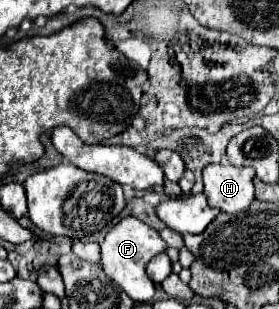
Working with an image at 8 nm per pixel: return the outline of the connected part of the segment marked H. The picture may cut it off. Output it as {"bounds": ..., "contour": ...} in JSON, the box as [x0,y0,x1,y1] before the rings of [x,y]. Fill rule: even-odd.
{"bounds":[202,164,254,214],"contour":[[[210,164],[202,170],[204,196],[212,208],[228,214],[248,210],[254,200],[254,168],[236,168],[232,164]]]}

